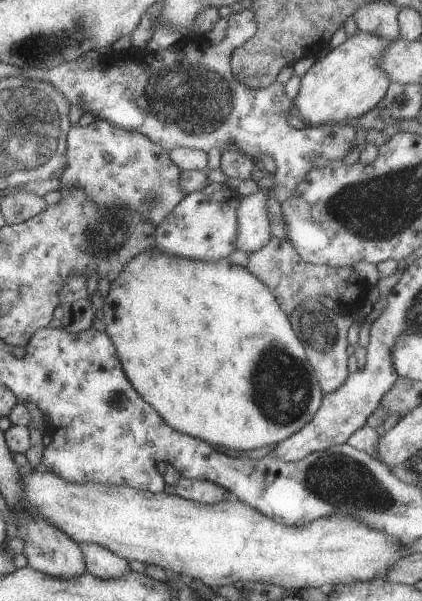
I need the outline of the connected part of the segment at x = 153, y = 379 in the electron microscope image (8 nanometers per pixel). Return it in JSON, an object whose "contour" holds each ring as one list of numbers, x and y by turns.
{"contour":[[158,249,145,252,127,264,114,282,104,301,105,333,114,341,123,369,136,392,152,405,162,420,175,431,193,436,220,449,252,451,266,446,278,445,303,429,320,410,325,394,316,380,314,369,308,362,304,345,300,342,289,317,280,308,272,291,259,281,244,266,232,264,227,258,219,261,200,262,175,256,168,256]]}

